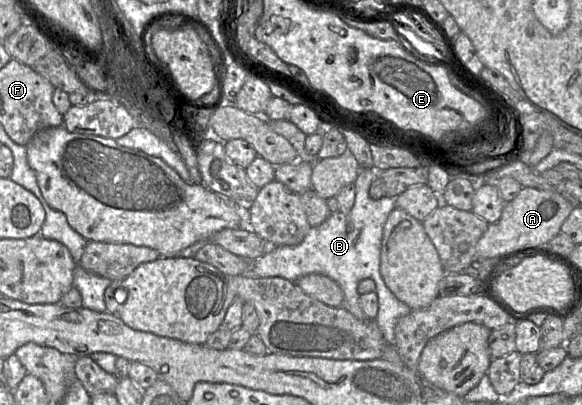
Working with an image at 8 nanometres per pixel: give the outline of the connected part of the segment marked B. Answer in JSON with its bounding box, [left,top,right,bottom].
[245,166,411,364]

